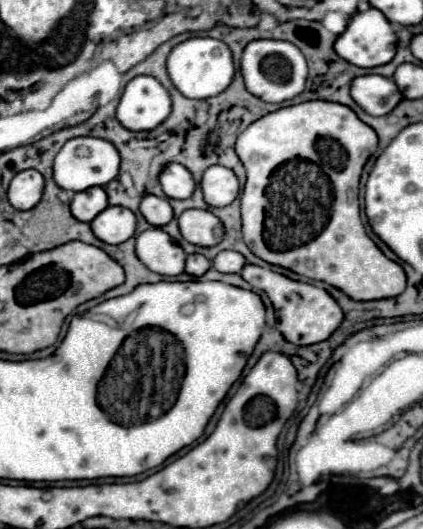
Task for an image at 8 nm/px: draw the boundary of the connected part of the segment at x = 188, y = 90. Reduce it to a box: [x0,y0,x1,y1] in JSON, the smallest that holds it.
[167,37,235,99]

